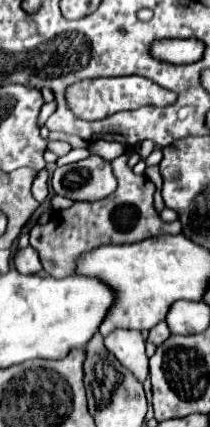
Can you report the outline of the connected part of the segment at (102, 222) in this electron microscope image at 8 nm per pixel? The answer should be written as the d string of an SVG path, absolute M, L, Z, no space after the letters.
M123 154L115 158L113 174L119 180L117 190L101 200L95 202L73 202L71 208L59 210L51 214L51 220L43 226L35 224L31 228L31 246L39 252L39 260L43 264L43 270L53 278L65 278L73 274L75 260L79 254L89 252L91 248L97 248L99 244L113 242L113 244L129 244L129 242L141 242L143 238L161 236L161 234L179 234L181 224L179 222L163 222L159 214L153 208L153 192L155 186L147 176L137 176L127 166L129 154Z

